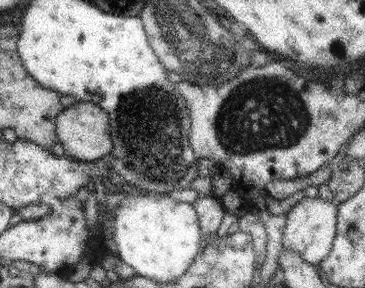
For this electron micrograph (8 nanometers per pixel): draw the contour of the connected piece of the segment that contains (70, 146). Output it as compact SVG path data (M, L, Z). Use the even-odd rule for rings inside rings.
M76 102L58 112L54 118L54 126L57 128L57 141L61 143L64 154L71 159L91 162L110 154L109 115L98 105L91 102Z

